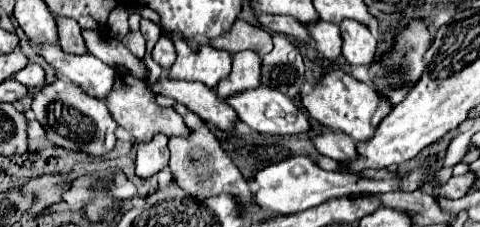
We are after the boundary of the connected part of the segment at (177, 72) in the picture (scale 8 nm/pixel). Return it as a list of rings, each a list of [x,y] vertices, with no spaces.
[[[179,37],[175,39],[175,49],[177,59],[167,73],[171,79],[199,81],[207,87],[215,87],[223,77],[227,77],[227,73],[231,73],[231,55],[227,51],[203,45],[199,53],[193,53]]]

